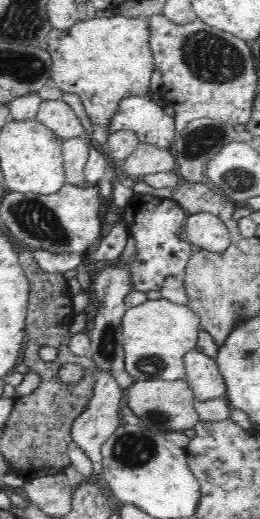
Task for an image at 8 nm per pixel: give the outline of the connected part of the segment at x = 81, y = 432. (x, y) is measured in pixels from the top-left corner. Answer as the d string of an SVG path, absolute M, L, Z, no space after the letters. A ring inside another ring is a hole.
M98 373L98 379L93 387L93 396L82 413L74 416L74 421L68 427L68 435L72 437L71 443L80 448L92 461L93 471L96 473L101 473L102 467L100 444L122 423L123 398L124 390L113 379L107 373Z

